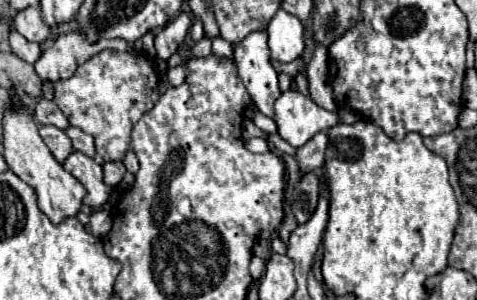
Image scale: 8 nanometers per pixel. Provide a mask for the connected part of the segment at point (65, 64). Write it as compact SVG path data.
M72 31L66 35L58 35L52 47L48 47L40 61L36 61L34 69L44 81L60 81L70 79L78 65L88 61L90 57L98 55L104 49L118 49L118 51L132 52L134 44L124 39L86 39L80 31Z

